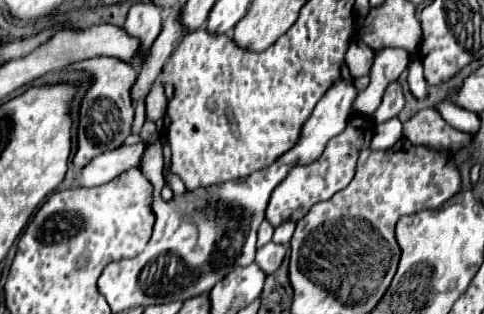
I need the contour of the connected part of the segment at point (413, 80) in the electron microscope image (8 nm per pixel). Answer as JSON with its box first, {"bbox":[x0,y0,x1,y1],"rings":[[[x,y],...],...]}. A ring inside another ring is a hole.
{"bbox":[409,58,427,100],"rings":[[[413,58],[409,64],[409,88],[415,94],[415,98],[419,98],[419,100],[423,100],[427,96],[427,82],[423,76],[423,66],[421,66],[421,60],[417,60],[417,58]]]}

